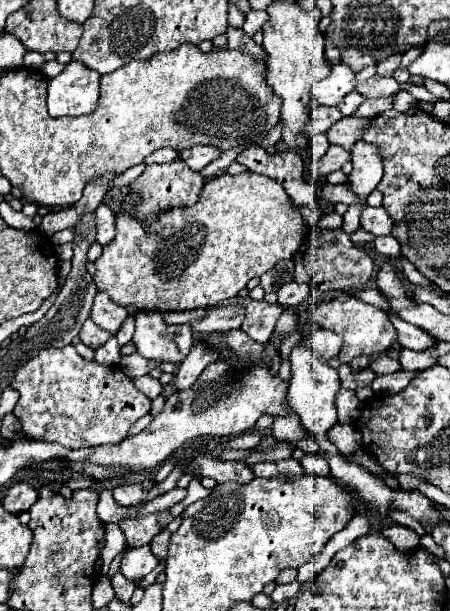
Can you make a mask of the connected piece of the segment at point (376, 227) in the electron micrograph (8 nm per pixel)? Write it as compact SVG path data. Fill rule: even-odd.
M366 206L366 212L362 216L362 222L360 226L374 234L374 236L388 236L392 232L392 222L390 222L390 216L386 214L386 210L380 206L380 208L372 208L372 206Z

